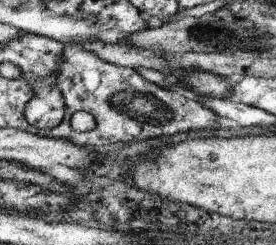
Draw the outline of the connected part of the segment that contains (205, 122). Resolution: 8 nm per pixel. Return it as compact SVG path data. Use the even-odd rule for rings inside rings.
M66 45L60 54L61 63L55 79L55 88L65 101L62 123L40 135L63 139L75 146L110 146L118 142L172 136L201 128L220 128L217 115L190 96L174 93L145 80L136 69L105 62L82 45ZM84 110L94 116L96 127L91 132L74 132L70 127L72 116Z

